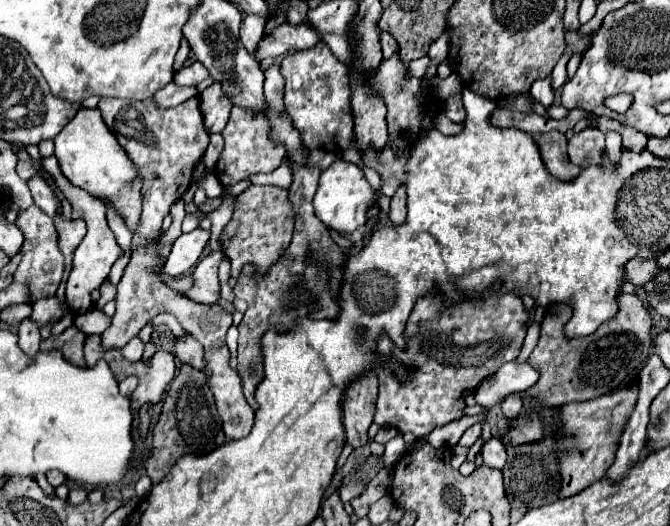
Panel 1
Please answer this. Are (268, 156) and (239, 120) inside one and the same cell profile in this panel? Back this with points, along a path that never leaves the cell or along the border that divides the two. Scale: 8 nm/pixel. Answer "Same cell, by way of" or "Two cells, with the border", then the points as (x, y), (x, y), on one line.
Same cell, by way of (269, 152), (262, 130)

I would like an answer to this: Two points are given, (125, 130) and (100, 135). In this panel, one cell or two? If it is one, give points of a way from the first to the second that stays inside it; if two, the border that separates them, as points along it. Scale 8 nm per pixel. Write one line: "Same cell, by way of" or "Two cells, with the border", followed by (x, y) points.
Two cells, with the border (97, 108), (100, 110), (108, 129), (117, 137), (118, 143), (124, 147), (125, 152), (136, 164), (139, 176), (143, 181), (143, 208)

